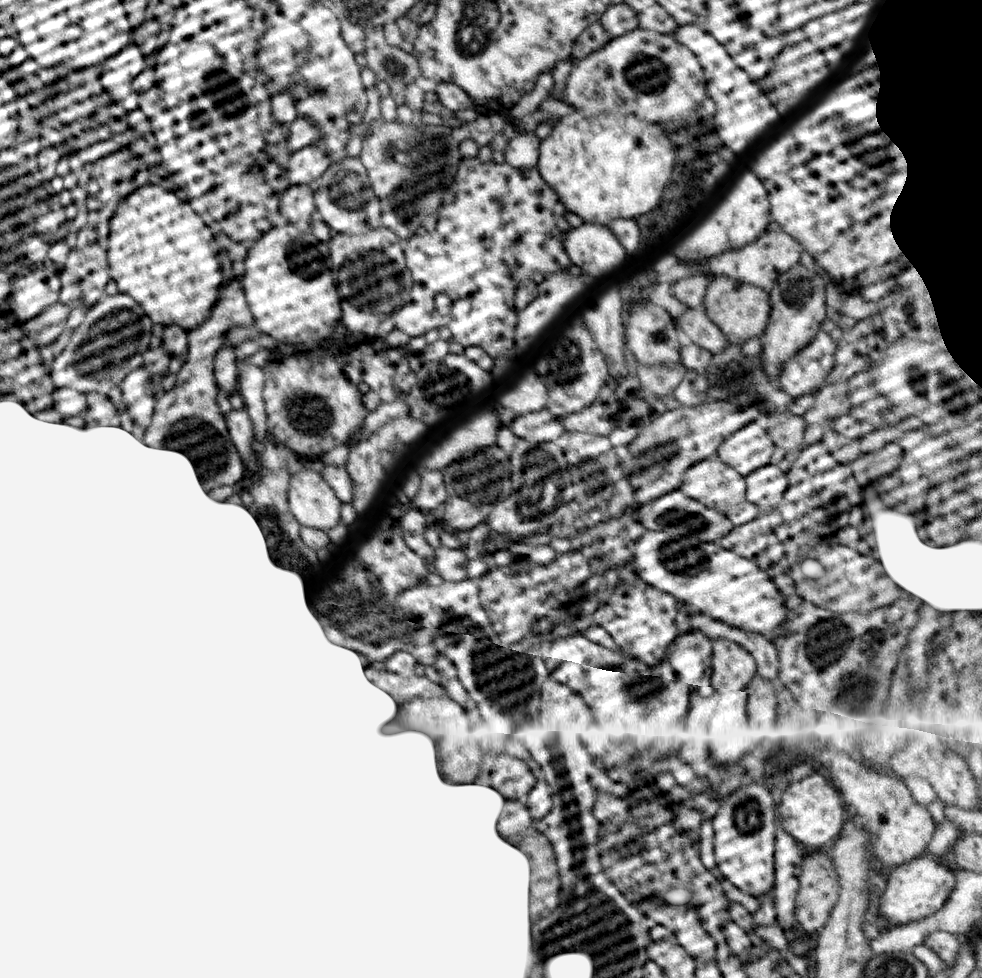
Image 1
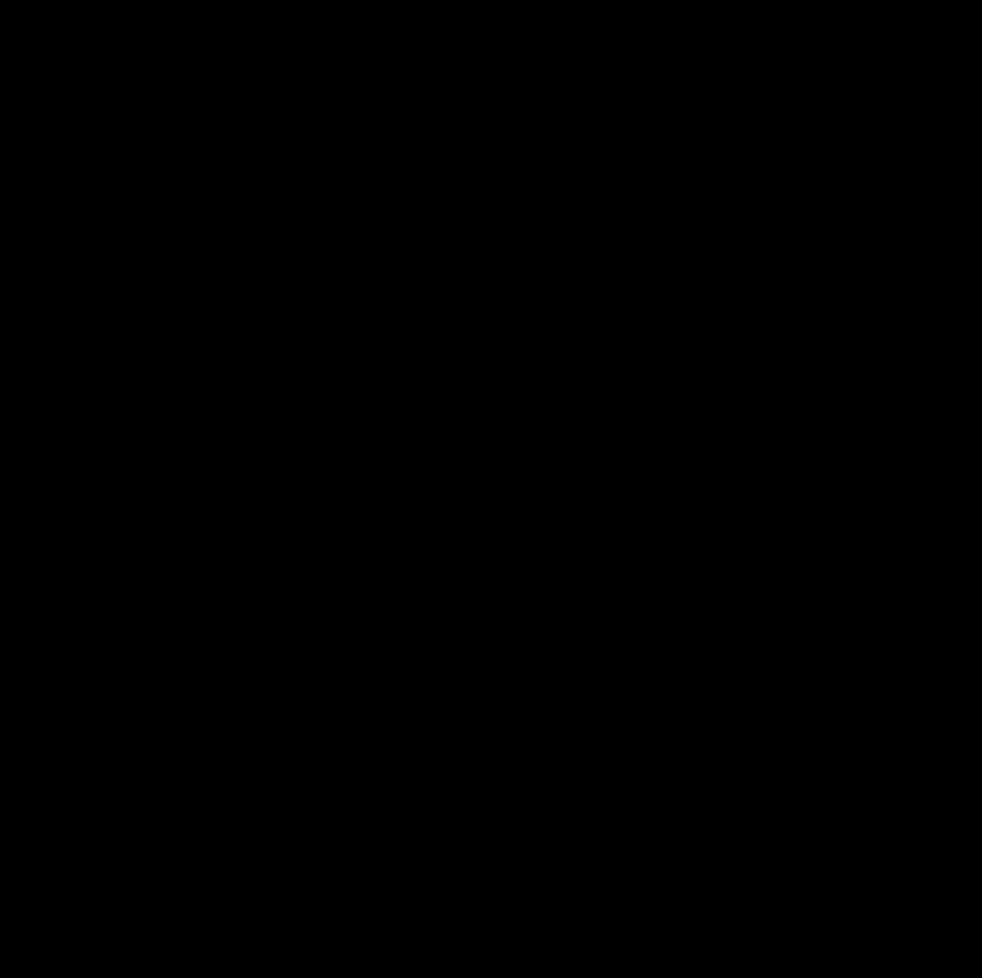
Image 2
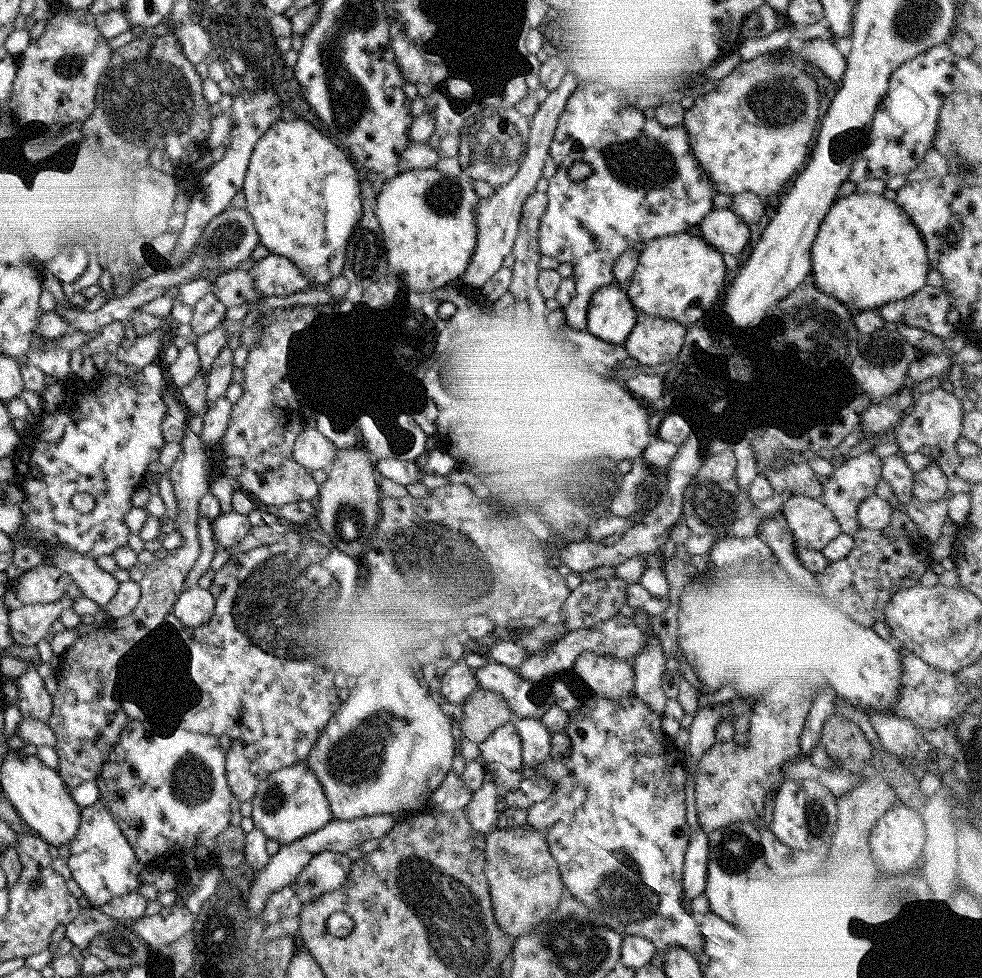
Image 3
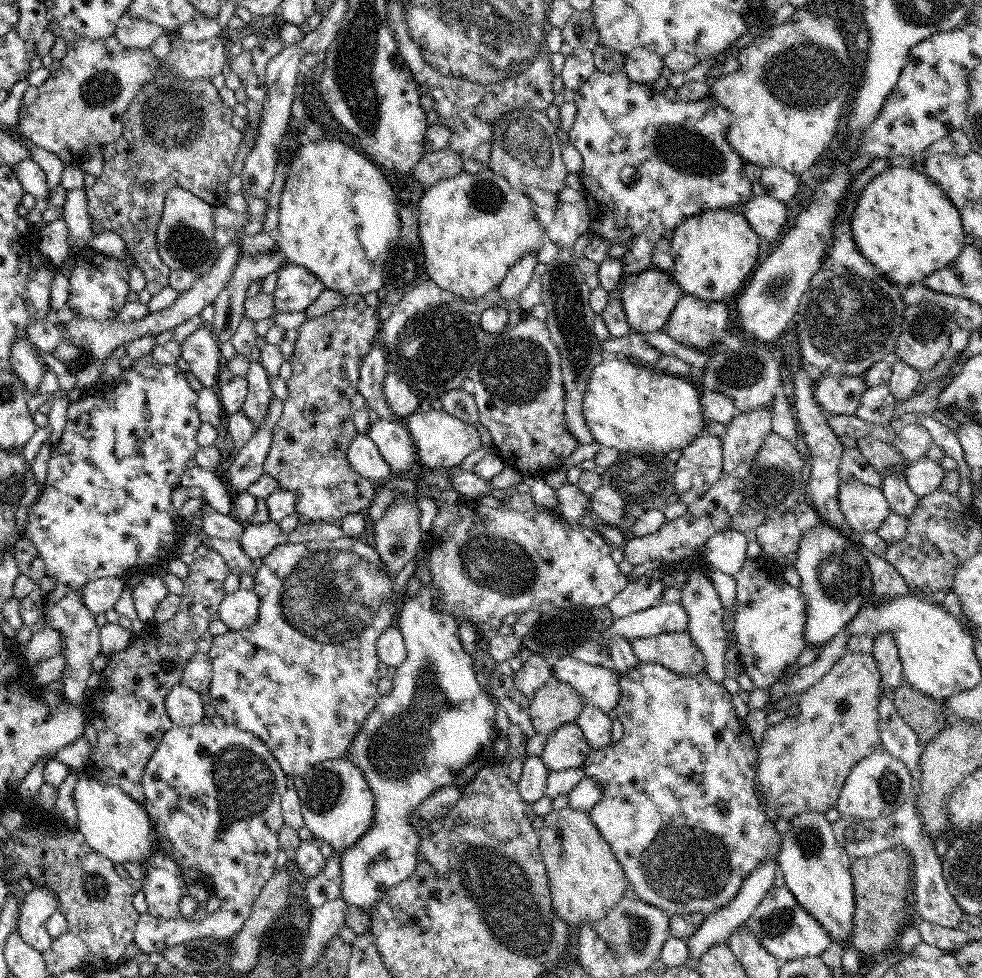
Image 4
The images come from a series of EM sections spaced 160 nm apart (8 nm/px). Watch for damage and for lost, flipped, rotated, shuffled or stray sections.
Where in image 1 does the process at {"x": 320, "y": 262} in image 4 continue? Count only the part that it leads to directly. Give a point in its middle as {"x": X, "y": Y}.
{"x": 160, "y": 253}

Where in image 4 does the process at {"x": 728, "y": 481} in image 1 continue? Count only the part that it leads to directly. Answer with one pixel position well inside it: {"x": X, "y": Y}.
{"x": 864, "y": 507}

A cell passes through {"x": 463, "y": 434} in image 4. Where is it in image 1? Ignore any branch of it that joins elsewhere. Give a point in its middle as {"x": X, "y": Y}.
{"x": 317, "y": 507}

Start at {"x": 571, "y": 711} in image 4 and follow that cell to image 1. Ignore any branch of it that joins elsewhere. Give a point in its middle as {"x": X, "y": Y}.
{"x": 461, "y": 757}

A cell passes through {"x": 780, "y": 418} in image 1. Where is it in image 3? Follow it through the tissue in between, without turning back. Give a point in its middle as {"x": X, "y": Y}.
{"x": 894, "y": 470}

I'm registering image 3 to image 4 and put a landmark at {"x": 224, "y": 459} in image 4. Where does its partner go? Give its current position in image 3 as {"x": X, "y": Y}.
{"x": 196, "y": 462}

